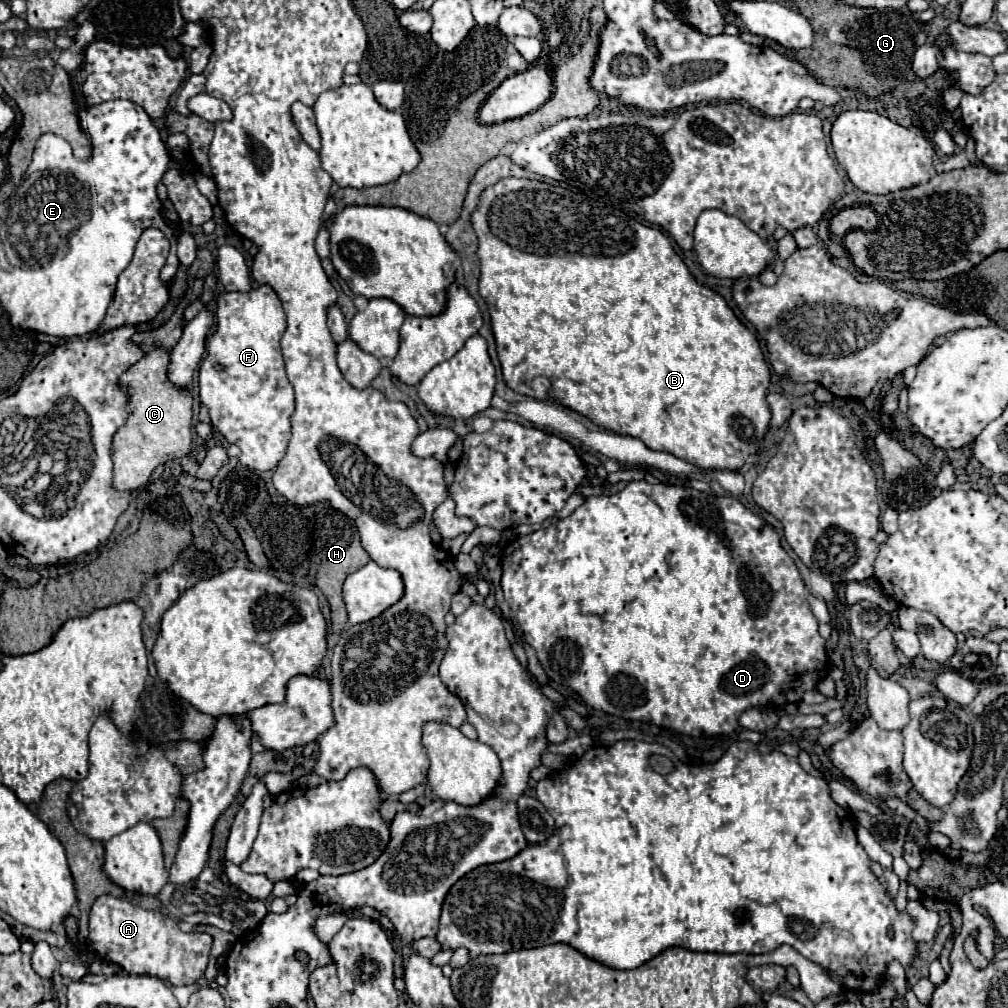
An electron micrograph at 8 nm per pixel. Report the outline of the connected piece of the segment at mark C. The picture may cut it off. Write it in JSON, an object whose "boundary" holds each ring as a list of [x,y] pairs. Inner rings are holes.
{"boundary":[[[156,347],[136,365],[124,371],[118,379],[120,389],[128,397],[126,423],[114,433],[112,461],[114,477],[112,487],[116,491],[134,491],[144,487],[152,471],[166,461],[184,457],[192,443],[192,395],[188,389],[174,387],[166,377],[170,363],[168,351]]]}

